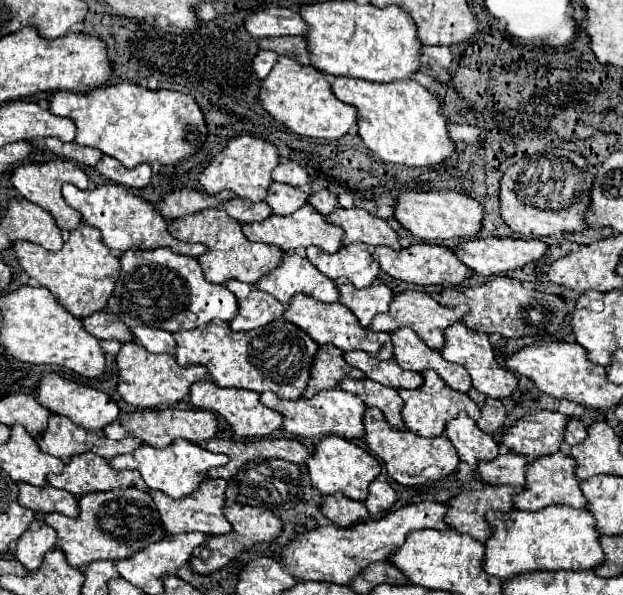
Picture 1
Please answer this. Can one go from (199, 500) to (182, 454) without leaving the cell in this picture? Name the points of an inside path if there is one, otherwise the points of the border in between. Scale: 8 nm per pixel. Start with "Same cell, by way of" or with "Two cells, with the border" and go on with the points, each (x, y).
Two cells, with the border (168, 495), (174, 499), (189, 497), (190, 493), (193, 493), (207, 476)

